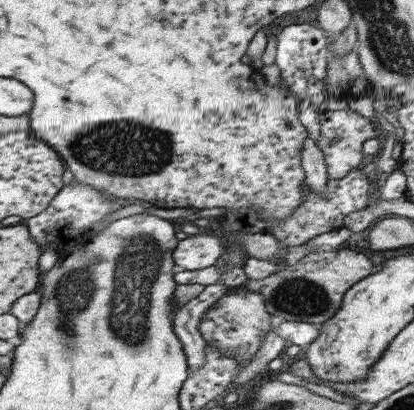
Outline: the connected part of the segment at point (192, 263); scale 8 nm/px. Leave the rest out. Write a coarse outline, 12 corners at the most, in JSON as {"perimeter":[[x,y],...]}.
{"perimeter":[[219,234],[179,241],[175,264],[188,271],[214,266],[226,250]]}

